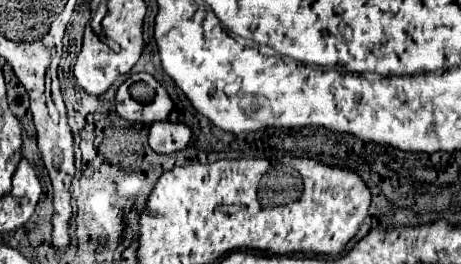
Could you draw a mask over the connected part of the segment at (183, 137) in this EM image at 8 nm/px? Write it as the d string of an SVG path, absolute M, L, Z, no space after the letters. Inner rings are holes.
M158 121L150 127L148 143L156 153L170 155L176 151L182 151L192 139L192 129L184 123L172 123L172 121Z

